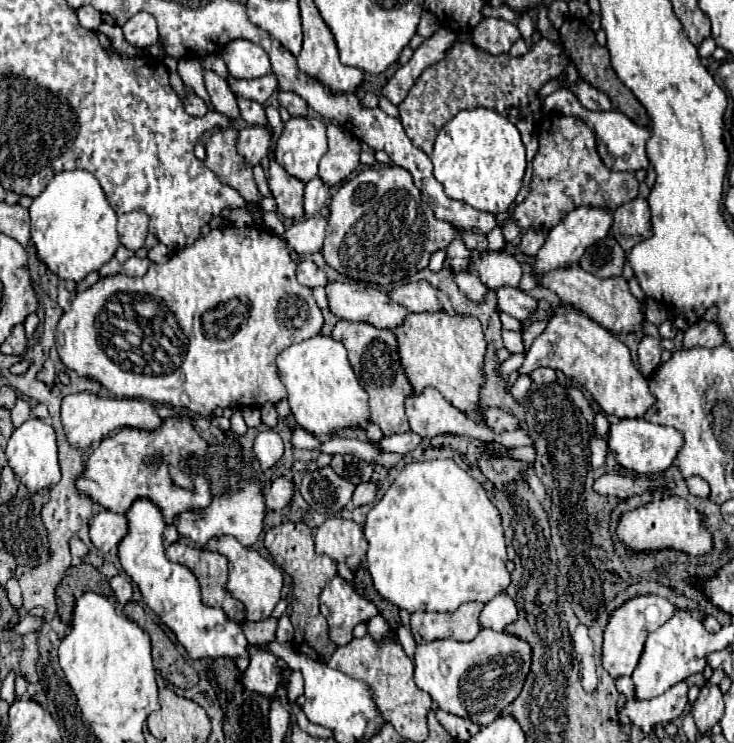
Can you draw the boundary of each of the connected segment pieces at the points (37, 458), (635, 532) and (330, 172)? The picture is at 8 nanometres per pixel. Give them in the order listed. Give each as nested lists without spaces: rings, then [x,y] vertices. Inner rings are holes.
[[[31,417],[21,427],[17,427],[7,443],[5,449],[9,457],[9,467],[15,471],[15,475],[21,479],[21,483],[27,485],[29,491],[39,491],[43,487],[55,485],[57,479],[61,479],[59,463],[57,463],[57,439],[55,429],[43,419]]]
[[[667,497],[651,505],[645,505],[637,511],[625,513],[619,519],[617,535],[625,545],[637,551],[663,549],[663,547],[673,547],[689,555],[703,555],[711,551],[711,535],[701,525],[701,515],[695,509],[691,509],[685,499],[679,499],[679,497]]]
[[[339,125],[327,127],[329,151],[323,155],[319,163],[319,177],[327,185],[339,185],[359,167],[361,155],[361,141]]]

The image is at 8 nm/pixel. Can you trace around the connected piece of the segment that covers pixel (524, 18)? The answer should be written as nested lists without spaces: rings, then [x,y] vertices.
[[[523,13],[517,27],[519,27],[519,31],[521,31],[521,37],[523,37],[523,39],[529,39],[529,37],[533,35],[533,31],[535,31],[535,21],[533,21],[527,13]]]

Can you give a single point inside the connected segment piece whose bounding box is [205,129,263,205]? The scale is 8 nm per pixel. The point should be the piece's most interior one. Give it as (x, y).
(222, 158)

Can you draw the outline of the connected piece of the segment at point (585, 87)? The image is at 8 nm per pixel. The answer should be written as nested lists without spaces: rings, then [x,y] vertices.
[[[579,79],[577,85],[571,87],[571,91],[577,95],[581,105],[589,111],[613,111],[613,105],[611,105],[609,97],[605,93],[597,91],[595,87],[591,87],[589,83],[585,83],[583,79]]]

